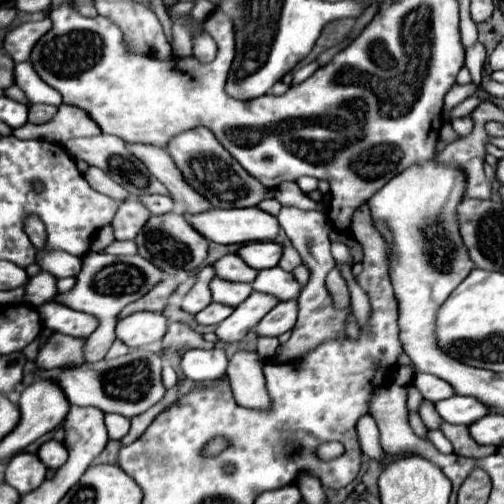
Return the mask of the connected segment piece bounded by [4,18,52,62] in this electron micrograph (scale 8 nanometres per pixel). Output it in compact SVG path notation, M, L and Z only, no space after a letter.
M44 18L40 22L26 22L18 28L12 28L4 38L4 50L10 58L16 62L24 62L30 58L34 44L52 28L50 18Z

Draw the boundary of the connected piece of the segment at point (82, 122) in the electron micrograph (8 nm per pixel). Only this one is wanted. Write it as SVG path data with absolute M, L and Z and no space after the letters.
M62 104L58 108L58 114L54 116L54 120L50 120L50 124L26 124L18 130L14 130L14 136L20 140L50 140L50 142L58 142L58 144L66 144L72 138L84 138L84 136L98 136L102 134L102 130L98 128L98 124L90 118L88 112L84 112L78 106L70 106L70 104Z

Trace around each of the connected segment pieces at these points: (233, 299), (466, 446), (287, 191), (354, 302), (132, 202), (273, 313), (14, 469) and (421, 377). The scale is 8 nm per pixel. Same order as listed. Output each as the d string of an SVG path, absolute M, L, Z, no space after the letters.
M212 278L210 290L212 290L214 302L220 302L220 304L226 304L232 308L236 308L240 302L244 302L252 294L250 284L230 284L230 282L218 280L218 278Z
M444 422L442 424L442 432L454 444L454 452L460 454L460 456L478 458L478 456L488 456L488 454L494 454L496 452L494 446L480 446L480 444L476 444L470 438L466 426L452 426L452 424L446 424Z
M284 182L274 190L274 198L282 206L296 206L300 210L318 210L324 211L324 208L314 200L310 200L296 182Z
M336 263L336 268L341 271L342 276L347 281L347 285L350 290L351 307L353 313L357 319L359 327L364 328L364 324L366 324L366 320L368 320L368 314L370 314L368 296L358 286L351 272L351 268L348 265Z
M128 198L120 202L118 212L112 220L116 240L134 240L148 218L150 218L150 212L138 198Z
M286 300L274 306L254 328L256 336L280 336L294 326L294 316L298 314L296 300Z
M20 452L6 466L6 482L16 488L20 494L32 492L46 478L46 466L38 460L36 454Z
M416 374L414 376L414 386L416 390L430 402L438 402L438 400L444 400L444 398L450 398L454 396L454 390L448 382L436 378L436 376L430 376L430 374Z

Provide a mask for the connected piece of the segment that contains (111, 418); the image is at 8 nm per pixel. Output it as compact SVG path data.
M106 414L104 422L106 422L106 428L108 428L110 440L120 440L130 430L130 420L126 416L122 416L122 414Z

